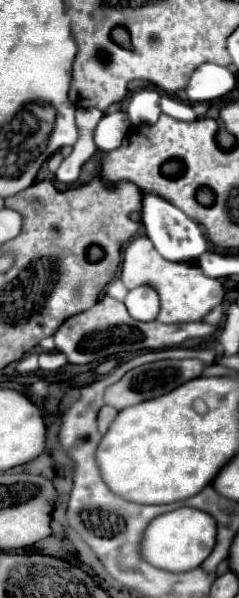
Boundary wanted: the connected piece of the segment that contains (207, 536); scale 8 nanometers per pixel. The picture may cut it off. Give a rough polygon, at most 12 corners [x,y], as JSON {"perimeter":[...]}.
{"perimeter":[[180,507],[156,517],[142,557],[190,571],[216,545],[216,521]]}

